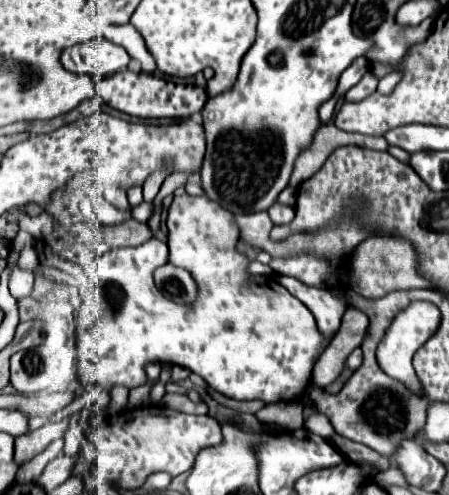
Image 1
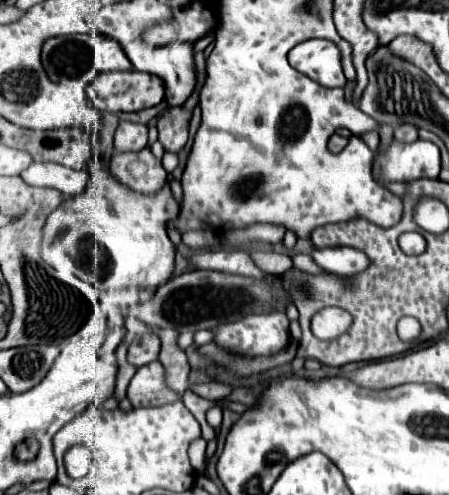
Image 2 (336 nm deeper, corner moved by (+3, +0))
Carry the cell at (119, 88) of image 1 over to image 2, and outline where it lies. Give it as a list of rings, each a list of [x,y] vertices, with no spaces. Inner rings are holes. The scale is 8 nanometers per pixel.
[[[110,71],[100,73],[88,87],[86,95],[98,111],[120,113],[120,111],[142,111],[164,101],[164,83],[160,77],[140,71]]]

